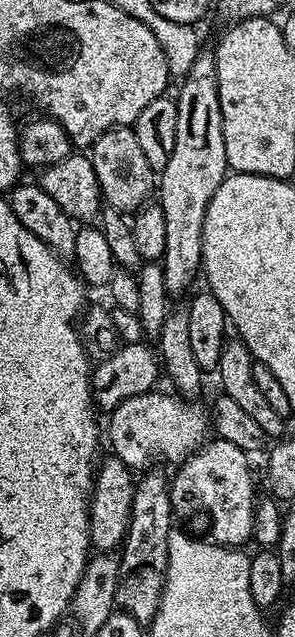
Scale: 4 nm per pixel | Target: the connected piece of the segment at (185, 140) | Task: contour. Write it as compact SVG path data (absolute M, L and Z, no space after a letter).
M200 50L193 69L182 76L177 105L177 141L173 141L173 153L169 165L159 173L157 202L165 214L165 253L162 272L166 291L170 296L183 292L200 274L203 262L203 225L205 209L213 201L213 193L229 174L225 157L225 129L221 117L221 101L217 85L215 52Z

